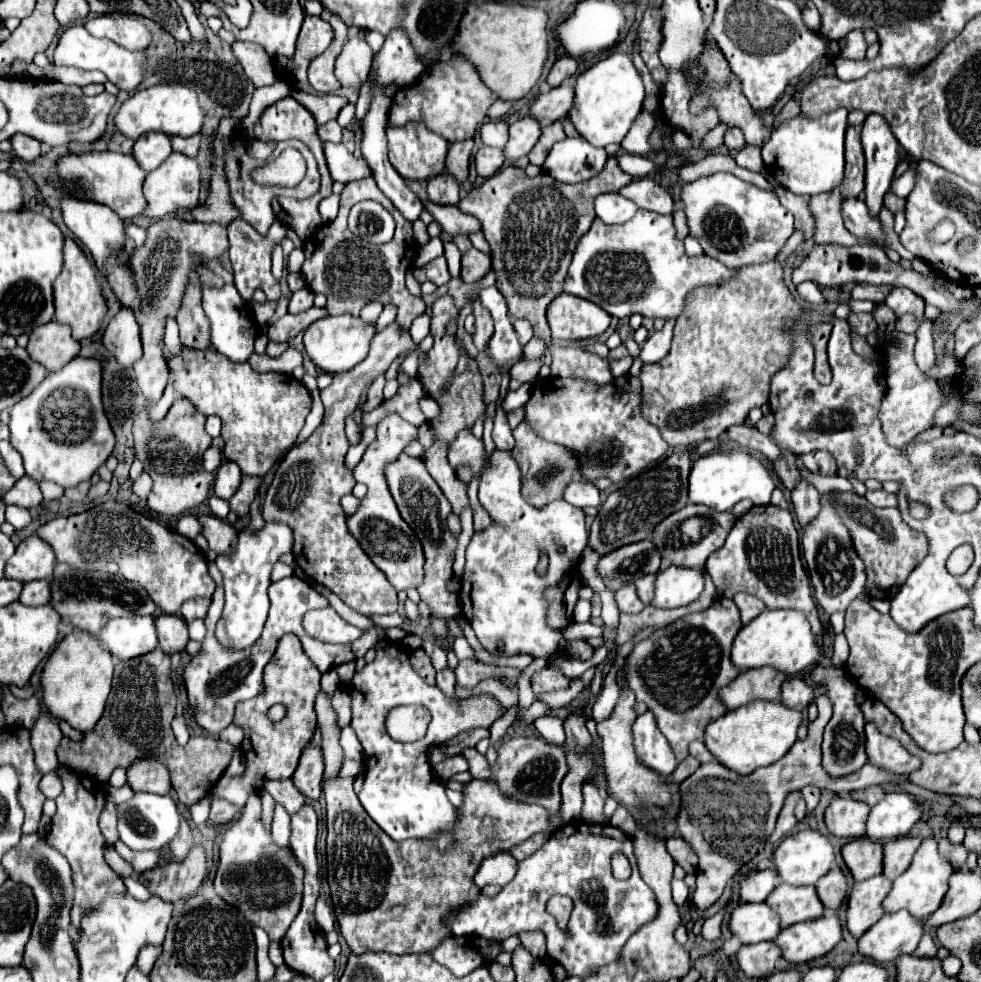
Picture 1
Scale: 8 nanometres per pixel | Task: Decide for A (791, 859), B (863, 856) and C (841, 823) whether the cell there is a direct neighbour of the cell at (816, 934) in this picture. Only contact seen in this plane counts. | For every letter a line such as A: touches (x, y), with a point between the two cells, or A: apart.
A: apart
B: apart
C: apart

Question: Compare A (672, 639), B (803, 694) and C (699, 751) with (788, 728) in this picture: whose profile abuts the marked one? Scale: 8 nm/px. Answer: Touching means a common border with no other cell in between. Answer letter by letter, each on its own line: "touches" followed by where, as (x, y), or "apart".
A: touches (712, 721)
B: touches (791, 707)
C: touches (709, 749)

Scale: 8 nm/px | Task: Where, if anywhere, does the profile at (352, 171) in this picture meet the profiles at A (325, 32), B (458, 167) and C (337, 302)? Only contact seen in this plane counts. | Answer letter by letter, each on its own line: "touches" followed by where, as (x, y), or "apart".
A: apart
B: apart
C: touches (358, 179)

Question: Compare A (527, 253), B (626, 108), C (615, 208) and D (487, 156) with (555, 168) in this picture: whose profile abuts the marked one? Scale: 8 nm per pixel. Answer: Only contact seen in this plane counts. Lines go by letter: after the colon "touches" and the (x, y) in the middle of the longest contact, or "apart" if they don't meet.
A: touches (575, 182)
B: touches (589, 142)
C: apart
D: apart

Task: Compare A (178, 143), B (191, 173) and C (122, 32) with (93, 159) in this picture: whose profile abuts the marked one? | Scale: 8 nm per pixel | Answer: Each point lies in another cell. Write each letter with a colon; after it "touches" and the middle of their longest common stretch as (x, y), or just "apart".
A: apart
B: touches (144, 195)
C: apart

